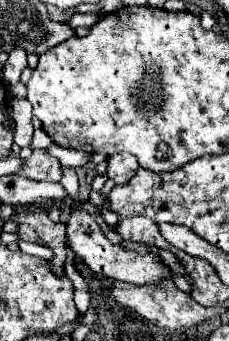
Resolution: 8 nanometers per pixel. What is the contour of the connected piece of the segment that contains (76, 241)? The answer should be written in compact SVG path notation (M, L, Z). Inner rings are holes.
M63 168L63 177L60 181L72 199L71 209L67 215L67 247L85 261L85 265L105 277L113 277L119 281L127 281L127 283L137 283L137 285L145 285L145 283L153 283L159 279L167 279L167 265L155 255L155 253L135 253L135 251L127 251L121 245L113 245L107 241L107 237L101 233L97 221L93 219L93 215L85 209L79 207L77 201L79 182L74 169Z

